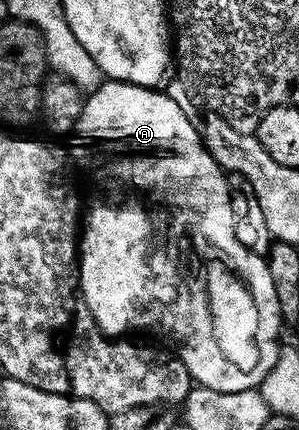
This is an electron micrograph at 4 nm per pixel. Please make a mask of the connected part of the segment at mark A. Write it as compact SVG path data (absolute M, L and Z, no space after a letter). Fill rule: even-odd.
M106 79L100 88L92 89L85 96L85 105L79 116L79 122L75 129L75 136L81 139L81 156L85 159L85 164L89 167L89 172L93 175L93 180L97 183L97 193L93 196L93 209L89 212L89 217L84 217L83 231L79 236L79 267L81 270L81 293L87 302L87 310L91 310L91 314L95 318L95 322L100 326L102 332L110 338L121 338L124 332L162 332L175 349L175 355L183 362L183 366L187 366L187 370L191 374L194 385L210 388L211 390L219 390L220 392L238 392L239 390L254 390L267 378L267 374L277 364L277 359L281 357L283 341L281 341L281 324L283 325L283 317L279 310L279 298L275 294L275 282L271 282L271 274L269 273L269 265L264 255L247 250L247 246L243 246L243 242L239 242L239 238L235 238L235 226L237 225L237 217L233 215L233 198L231 189L226 176L222 169L217 167L215 158L205 149L205 141L202 133L195 125L189 121L189 116L172 100L169 96L164 96L164 91L155 88L140 88L134 84L124 84L122 80ZM93 140L105 140L101 145L97 145Z

